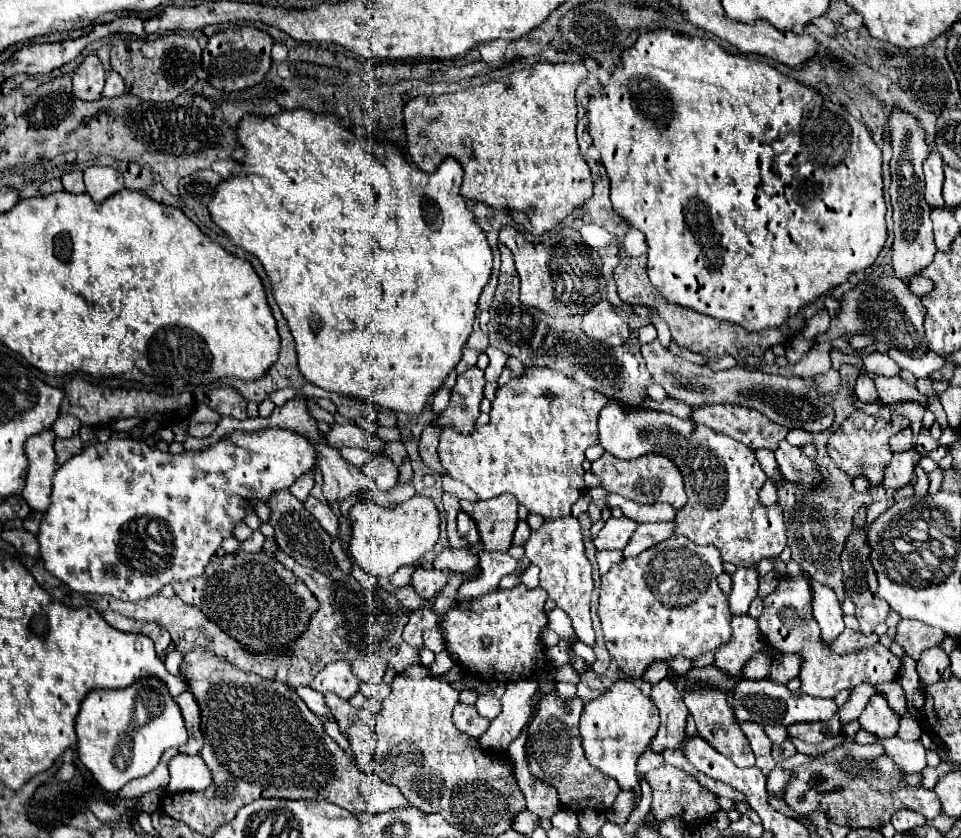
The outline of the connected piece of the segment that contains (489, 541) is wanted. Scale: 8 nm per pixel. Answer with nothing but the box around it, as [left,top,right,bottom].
[460,495,518,551]

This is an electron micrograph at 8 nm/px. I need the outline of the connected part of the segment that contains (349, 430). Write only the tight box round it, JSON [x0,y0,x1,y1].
[324,423,386,453]

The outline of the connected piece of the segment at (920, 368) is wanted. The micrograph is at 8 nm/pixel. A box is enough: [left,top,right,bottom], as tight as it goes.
[887,348,944,377]

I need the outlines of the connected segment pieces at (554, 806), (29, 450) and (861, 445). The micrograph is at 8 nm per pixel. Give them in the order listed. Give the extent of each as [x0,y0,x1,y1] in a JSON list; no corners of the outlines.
[[508,729,562,819],[22,429,58,511],[828,413,908,487]]

